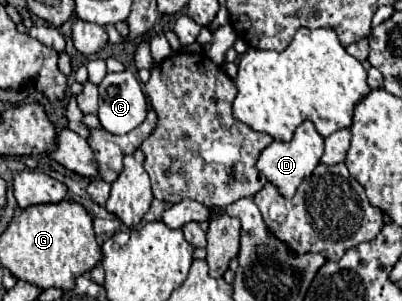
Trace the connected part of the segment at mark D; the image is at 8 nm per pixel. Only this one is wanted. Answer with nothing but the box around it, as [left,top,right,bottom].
[256,119,324,199]

